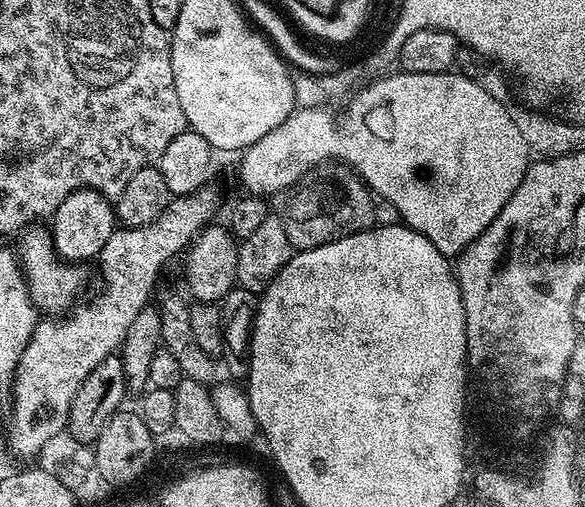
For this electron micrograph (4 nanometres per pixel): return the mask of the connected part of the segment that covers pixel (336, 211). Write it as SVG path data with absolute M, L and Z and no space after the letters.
M338 162L319 164L307 172L285 197L286 209L280 212L284 231L288 234L291 249L305 250L324 246L342 236L375 227L375 197L355 172Z

